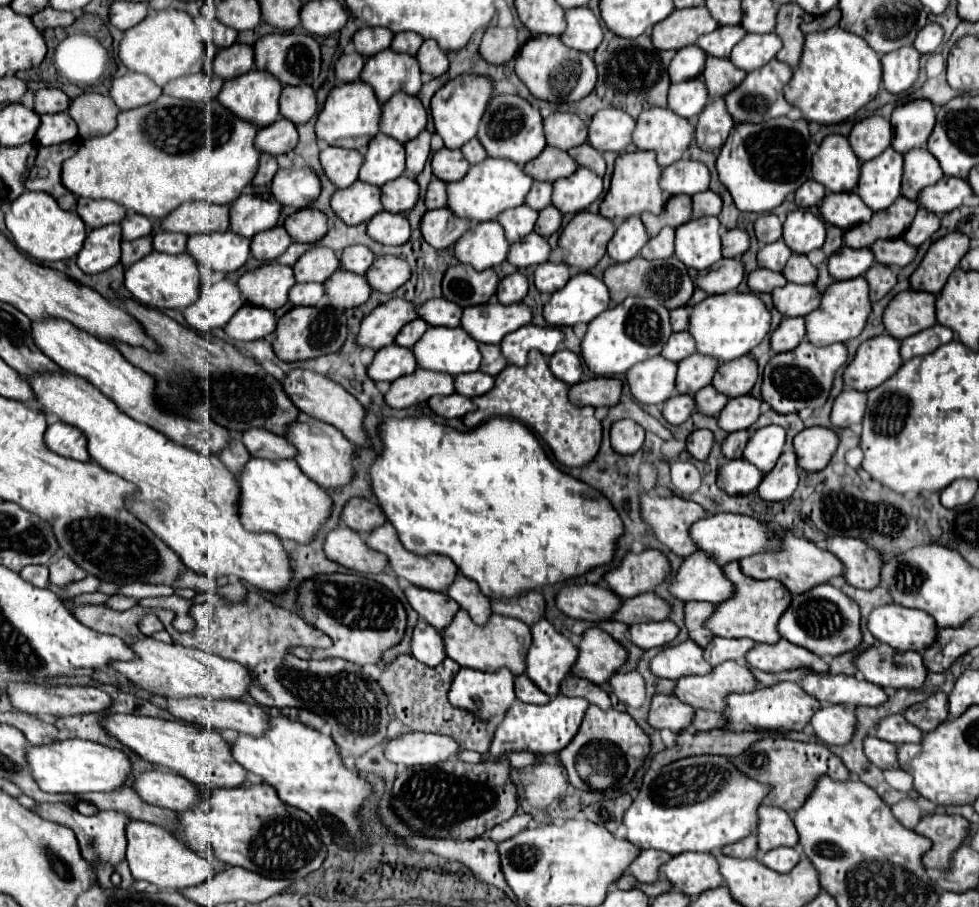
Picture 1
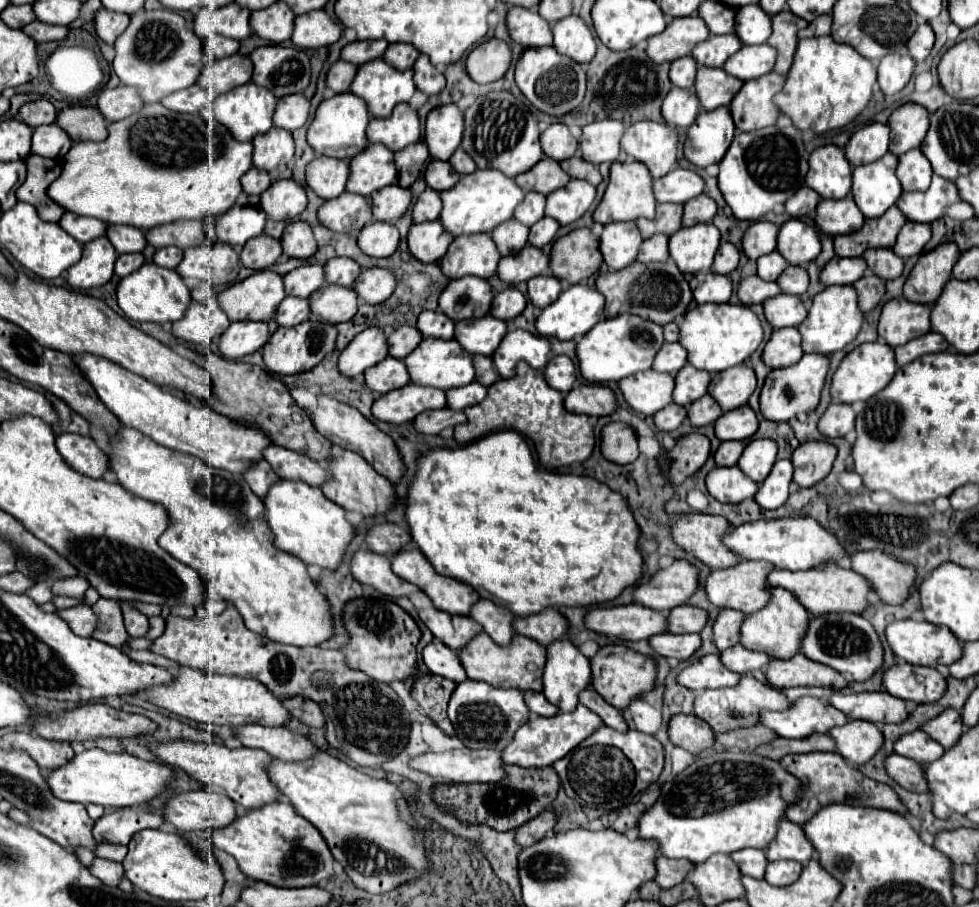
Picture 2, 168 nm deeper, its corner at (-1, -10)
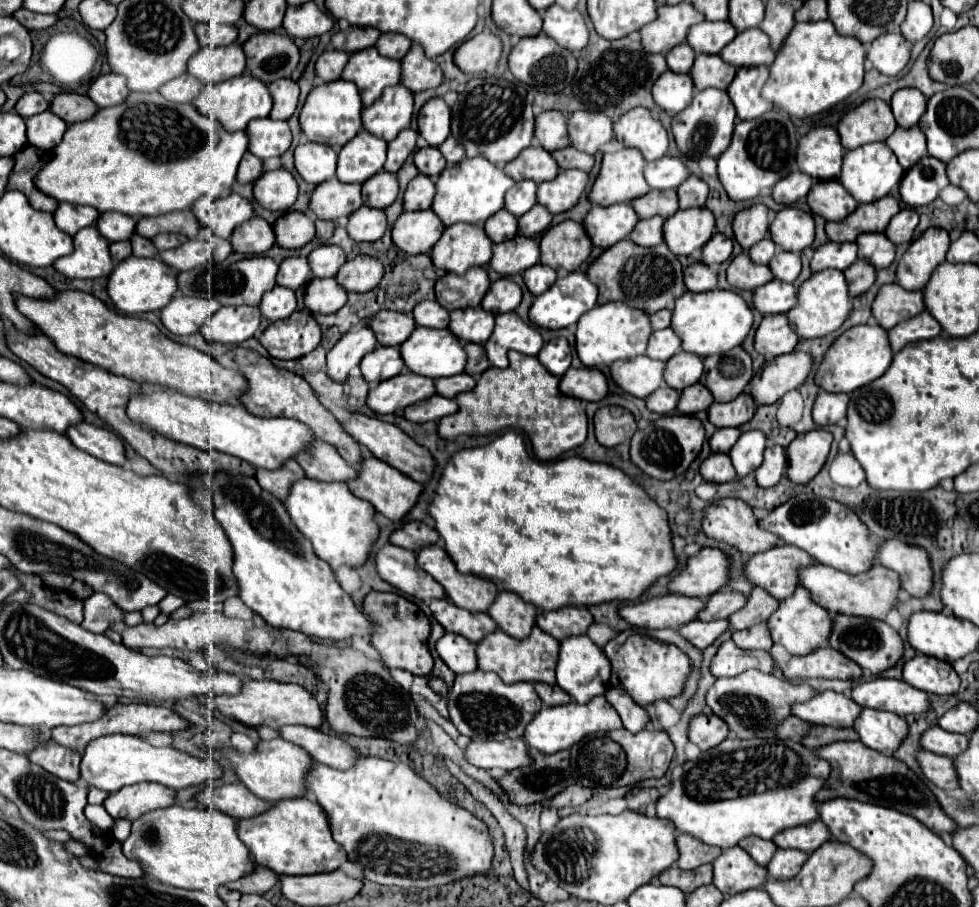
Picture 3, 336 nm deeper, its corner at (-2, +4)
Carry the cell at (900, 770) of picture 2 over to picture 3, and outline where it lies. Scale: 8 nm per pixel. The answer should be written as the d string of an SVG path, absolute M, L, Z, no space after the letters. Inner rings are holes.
M921 750L921 752L917 752L917 764L919 764L923 776L929 782L933 782L935 786L942 788L947 794L952 793L952 790L960 789L951 758Z

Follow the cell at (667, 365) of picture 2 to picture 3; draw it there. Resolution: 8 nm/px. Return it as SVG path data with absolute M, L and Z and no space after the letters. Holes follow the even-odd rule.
M663 328L663 330L657 330L651 334L645 354L651 356L653 360L667 362L679 350L681 350L681 338L671 328Z

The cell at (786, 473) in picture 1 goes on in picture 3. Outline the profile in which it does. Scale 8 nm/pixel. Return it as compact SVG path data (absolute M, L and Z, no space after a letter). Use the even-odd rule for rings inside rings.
M769 446L765 450L765 460L757 468L757 484L761 488L775 486L787 470L787 452L783 446Z

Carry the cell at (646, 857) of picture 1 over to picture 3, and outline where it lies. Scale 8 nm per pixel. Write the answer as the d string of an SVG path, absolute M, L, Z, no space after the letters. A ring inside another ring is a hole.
M687 834L677 836L677 850L679 850L677 866L681 870L693 870L701 864L713 862L721 854L721 848L707 846L701 840L697 840L693 836L687 836Z

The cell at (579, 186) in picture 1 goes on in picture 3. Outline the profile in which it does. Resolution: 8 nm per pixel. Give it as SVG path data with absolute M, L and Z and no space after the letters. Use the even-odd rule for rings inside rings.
M561 170L555 180L543 182L537 188L537 202L545 206L551 214L561 214L579 202L589 174L581 170Z

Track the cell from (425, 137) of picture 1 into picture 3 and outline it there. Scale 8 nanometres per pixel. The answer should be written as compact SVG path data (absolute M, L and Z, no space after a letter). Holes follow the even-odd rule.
M411 128L401 130L399 136L389 142L385 170L387 170L387 172L399 172L399 168L401 168L401 166L405 164L405 160L415 152L415 148L417 148L417 132L411 130Z

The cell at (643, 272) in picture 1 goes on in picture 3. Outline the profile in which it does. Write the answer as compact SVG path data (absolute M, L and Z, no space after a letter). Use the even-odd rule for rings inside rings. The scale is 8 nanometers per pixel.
M621 240L607 248L587 270L589 280L599 288L599 304L621 300L633 308L641 308L647 314L655 314L663 308L673 310L677 298L681 298L687 288L683 284L681 262L669 252L665 244L655 248L641 248L631 240Z

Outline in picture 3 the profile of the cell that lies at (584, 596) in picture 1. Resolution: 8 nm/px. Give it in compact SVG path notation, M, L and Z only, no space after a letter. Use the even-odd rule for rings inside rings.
M665 594L639 600L637 604L621 604L619 616L637 628L677 628L691 622L701 606L703 600L699 598Z

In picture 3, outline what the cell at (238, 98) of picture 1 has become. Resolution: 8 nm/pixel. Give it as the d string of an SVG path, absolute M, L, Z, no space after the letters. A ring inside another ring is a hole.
M249 72L225 82L213 84L213 98L215 98L215 104L211 108L213 118L221 122L225 130L245 130L251 120L267 118L271 112L271 102L273 102L269 88L261 84L261 80L257 80L255 76L249 76Z

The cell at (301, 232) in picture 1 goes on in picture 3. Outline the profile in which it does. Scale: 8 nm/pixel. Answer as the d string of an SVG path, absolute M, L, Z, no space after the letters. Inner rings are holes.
M289 210L285 212L273 226L275 230L275 238L277 244L281 248L303 248L307 242L311 242L315 238L315 222L303 214L303 212L295 212Z

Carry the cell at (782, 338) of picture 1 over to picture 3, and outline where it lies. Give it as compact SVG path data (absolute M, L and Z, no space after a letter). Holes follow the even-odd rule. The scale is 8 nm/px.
M785 314L765 316L755 336L757 336L755 350L763 354L767 360L793 352L799 342L799 336L789 326L789 320Z

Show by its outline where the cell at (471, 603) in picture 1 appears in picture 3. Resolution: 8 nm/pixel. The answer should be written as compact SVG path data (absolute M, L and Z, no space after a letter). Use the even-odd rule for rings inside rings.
M499 592L493 606L487 610L487 614L497 622L497 626L507 632L509 636L521 640L525 638L533 624L537 608L529 602L525 602L521 596L513 592Z

